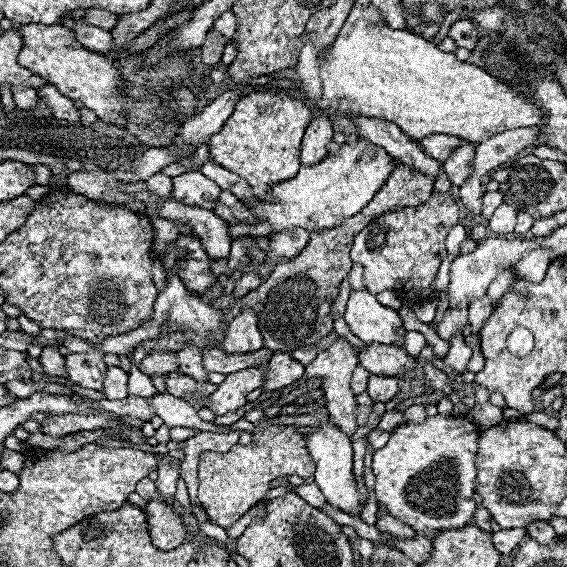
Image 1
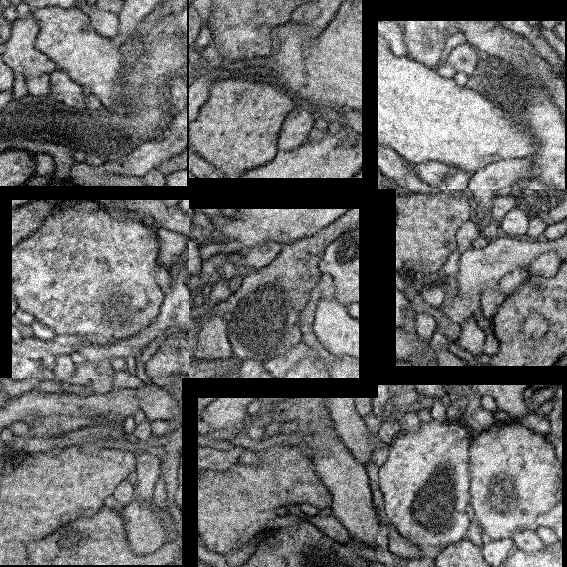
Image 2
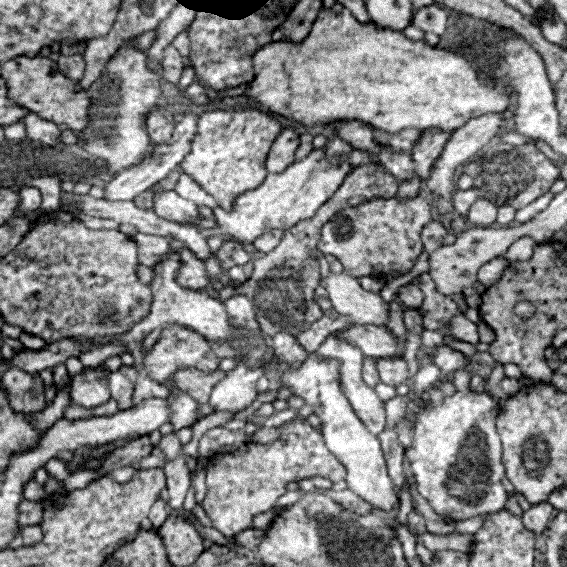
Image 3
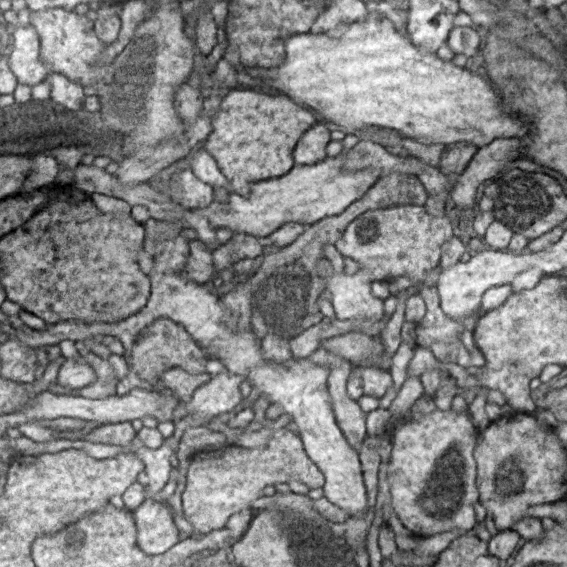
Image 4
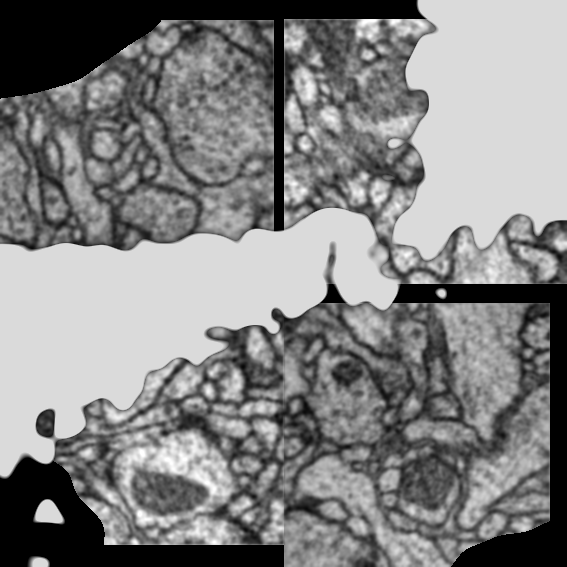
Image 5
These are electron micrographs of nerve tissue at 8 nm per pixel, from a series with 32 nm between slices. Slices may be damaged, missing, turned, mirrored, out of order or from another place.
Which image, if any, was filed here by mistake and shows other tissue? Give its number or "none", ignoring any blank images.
none

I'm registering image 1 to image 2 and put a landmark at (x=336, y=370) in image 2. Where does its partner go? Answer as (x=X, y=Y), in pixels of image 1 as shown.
(x=364, y=354)

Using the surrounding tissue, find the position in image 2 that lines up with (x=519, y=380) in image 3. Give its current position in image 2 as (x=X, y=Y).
(x=496, y=415)

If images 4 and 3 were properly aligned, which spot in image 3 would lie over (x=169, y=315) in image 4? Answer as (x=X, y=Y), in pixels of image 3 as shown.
(x=176, y=319)

